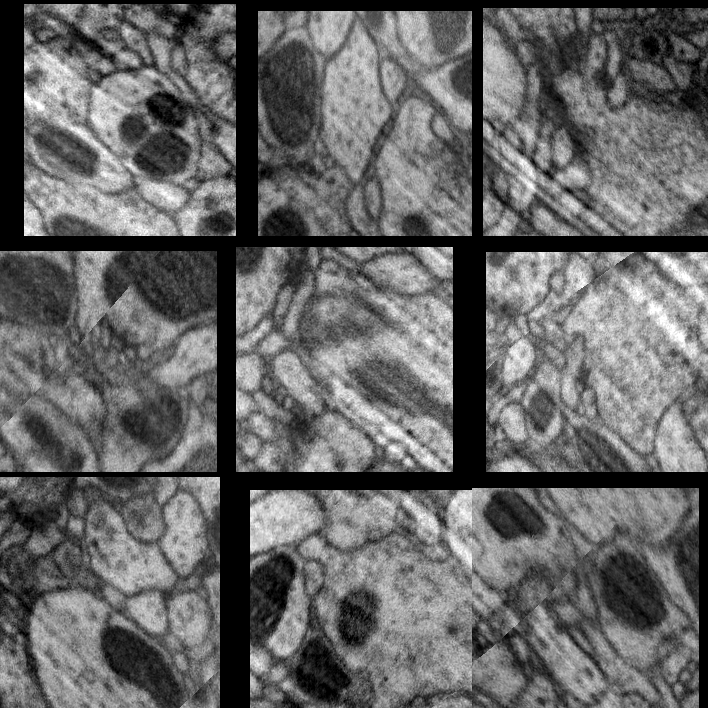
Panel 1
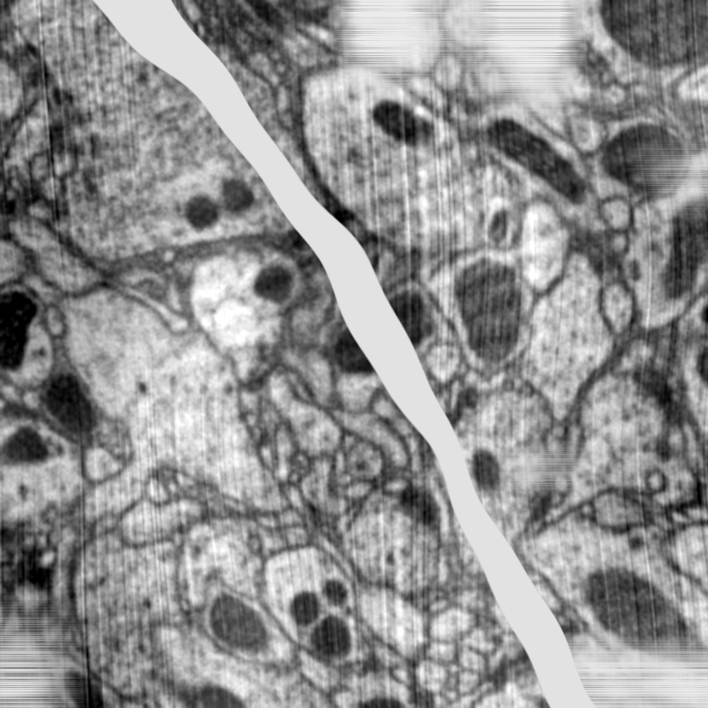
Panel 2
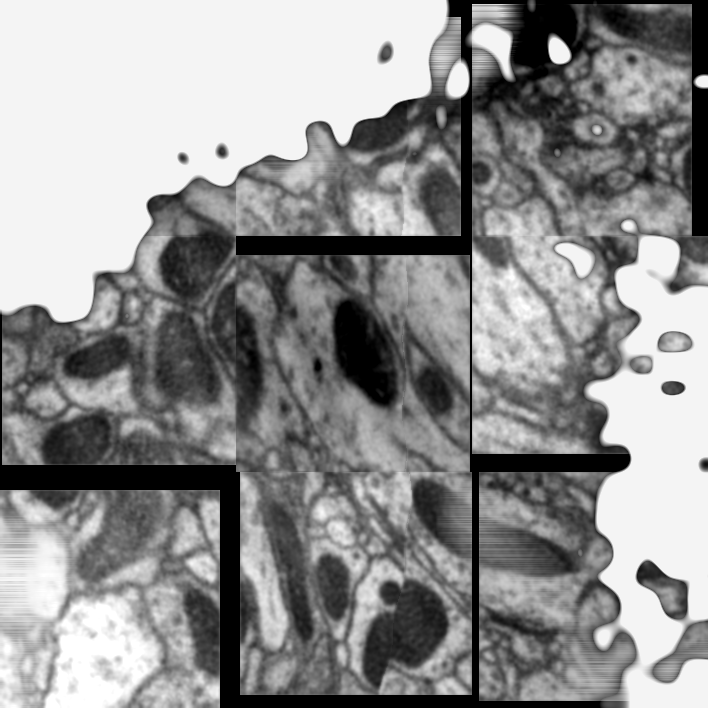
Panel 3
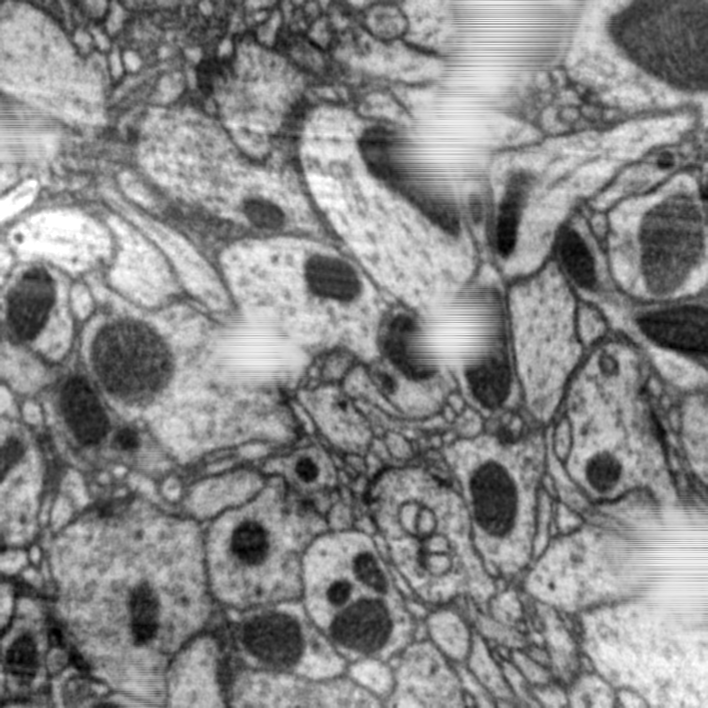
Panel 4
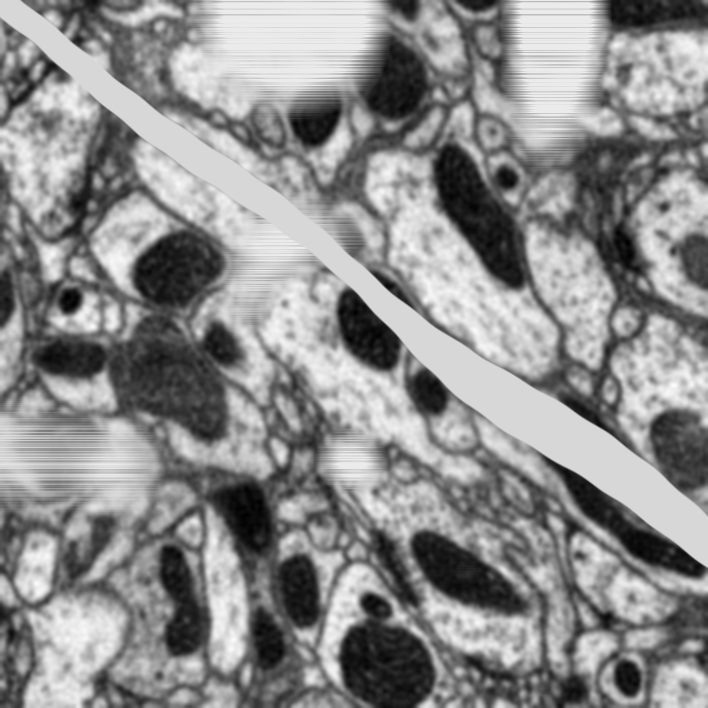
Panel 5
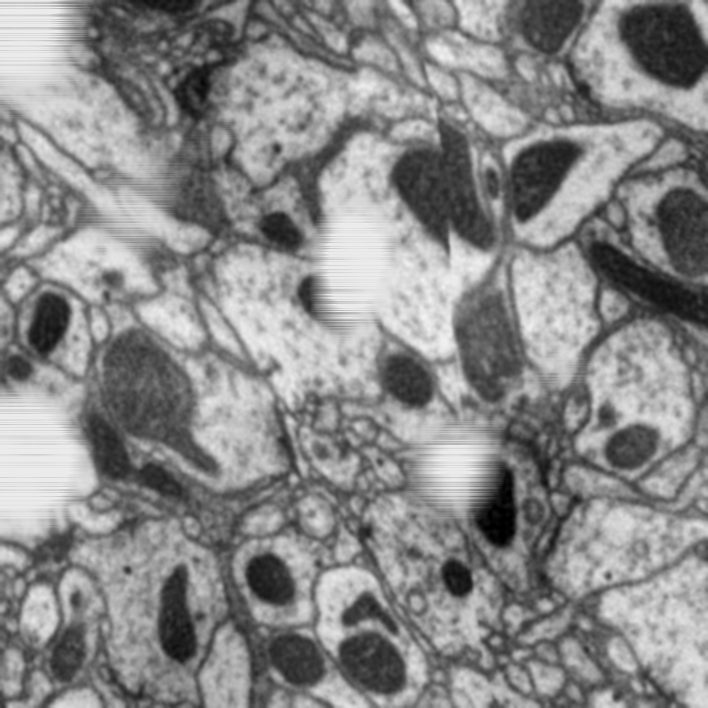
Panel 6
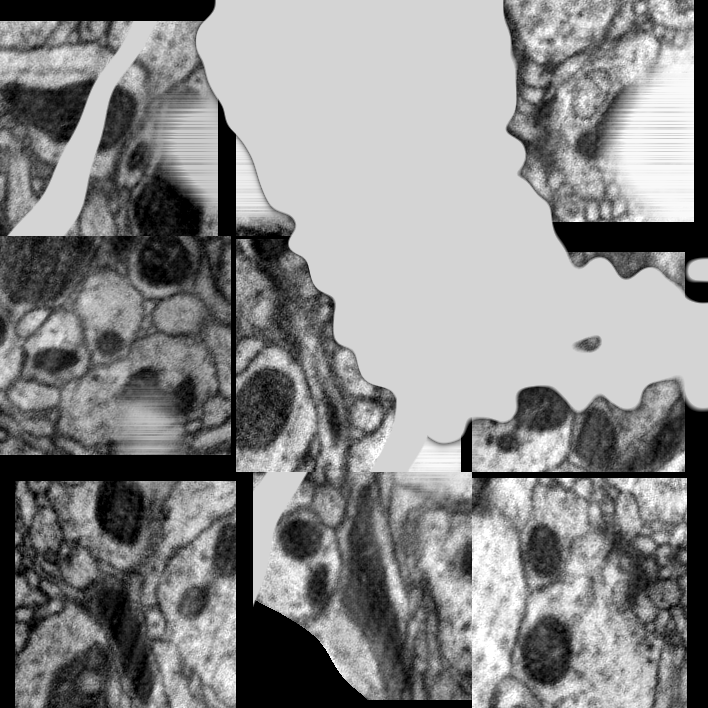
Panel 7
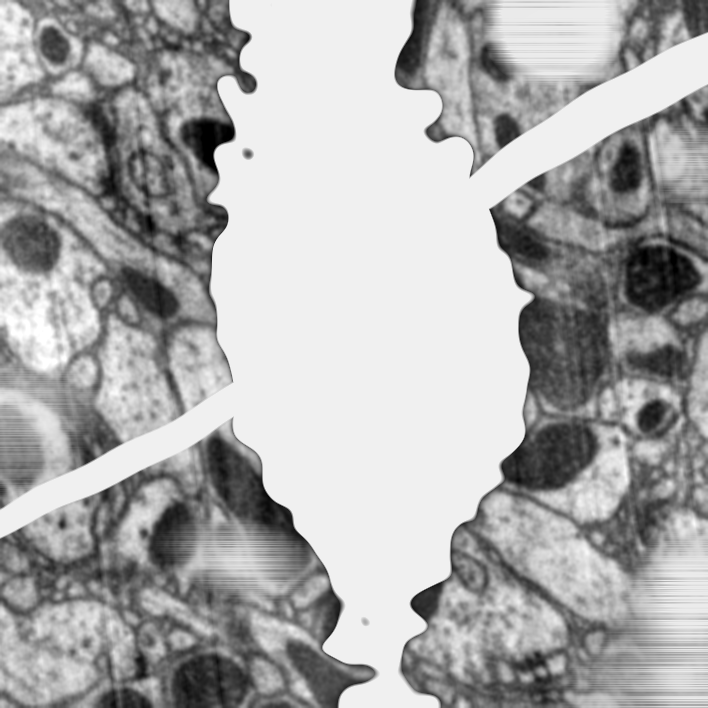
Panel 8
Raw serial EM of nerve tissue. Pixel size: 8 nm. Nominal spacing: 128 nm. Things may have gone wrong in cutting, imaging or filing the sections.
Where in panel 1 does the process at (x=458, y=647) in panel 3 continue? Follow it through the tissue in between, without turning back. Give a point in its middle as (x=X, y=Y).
(x=136, y=115)

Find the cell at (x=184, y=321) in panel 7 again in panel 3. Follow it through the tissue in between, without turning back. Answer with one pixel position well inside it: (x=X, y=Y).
(x=44, y=399)

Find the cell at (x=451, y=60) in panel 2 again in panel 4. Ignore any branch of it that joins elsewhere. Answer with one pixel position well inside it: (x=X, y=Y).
(x=383, y=106)

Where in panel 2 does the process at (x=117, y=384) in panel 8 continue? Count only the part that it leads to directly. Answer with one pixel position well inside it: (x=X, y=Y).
(x=567, y=345)

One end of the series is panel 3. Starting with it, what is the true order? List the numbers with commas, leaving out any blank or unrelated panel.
3, 5, 8, 7, 6, 4, 1, 2

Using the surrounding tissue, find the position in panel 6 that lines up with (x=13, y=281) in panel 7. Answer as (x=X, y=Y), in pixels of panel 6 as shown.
(x=150, y=339)

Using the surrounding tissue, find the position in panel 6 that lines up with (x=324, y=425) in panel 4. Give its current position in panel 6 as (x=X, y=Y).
(x=322, y=461)

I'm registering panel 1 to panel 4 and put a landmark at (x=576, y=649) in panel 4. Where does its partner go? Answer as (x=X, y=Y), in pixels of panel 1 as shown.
(x=337, y=408)

